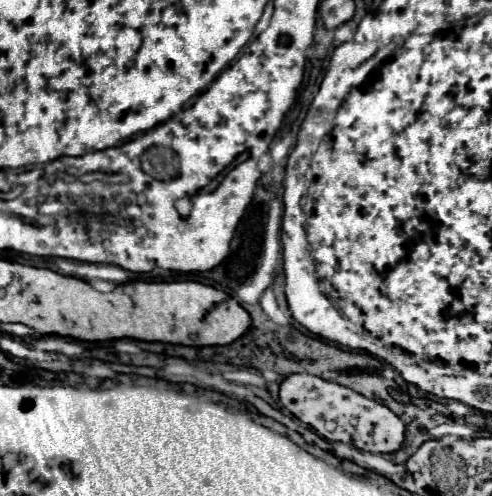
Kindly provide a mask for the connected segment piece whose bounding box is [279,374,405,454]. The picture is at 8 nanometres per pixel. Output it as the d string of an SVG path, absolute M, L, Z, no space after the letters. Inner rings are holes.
M293 374L281 382L279 398L281 404L293 416L309 424L319 436L331 442L347 442L359 450L379 452L379 454L397 452L403 444L405 424L387 406L369 400L337 382L327 382L311 374Z

